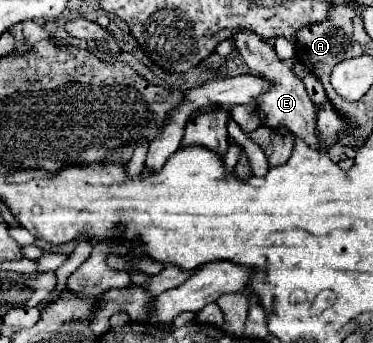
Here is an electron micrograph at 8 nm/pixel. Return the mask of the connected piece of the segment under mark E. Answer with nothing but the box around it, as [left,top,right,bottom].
[234,31,318,147]

